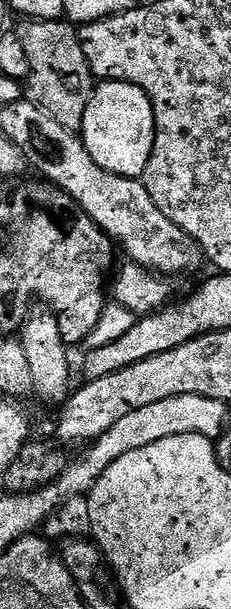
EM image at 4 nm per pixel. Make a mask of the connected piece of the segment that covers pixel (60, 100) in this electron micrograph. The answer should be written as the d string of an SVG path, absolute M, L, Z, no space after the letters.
M26 20L21 25L22 27L17 27L16 33L20 44L24 44L24 53L28 56L28 64L30 65L28 90L29 93L30 90L34 93L31 94L33 101L37 102L38 107L44 112L48 112L48 116L52 116L52 120L56 120L56 124L64 124L66 130L81 131L84 112L88 112L88 100L92 100L94 95L96 79L90 70L88 56L84 56L84 48L78 39L78 30L66 20L60 22Z

